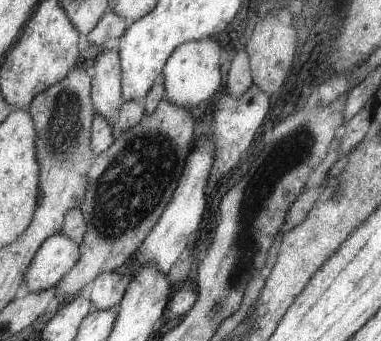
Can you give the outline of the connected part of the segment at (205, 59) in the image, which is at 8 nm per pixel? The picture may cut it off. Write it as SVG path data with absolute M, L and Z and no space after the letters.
M190 41L182 43L173 54L162 71L165 81L159 79L159 83L150 89L149 93L142 100L142 106L146 114L152 114L163 99L177 104L180 108L195 109L201 101L209 99L219 87L221 87L221 47L217 43L207 43L206 41Z

